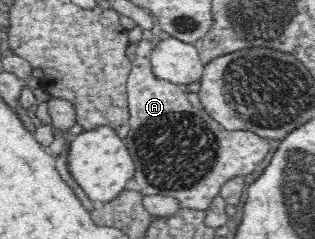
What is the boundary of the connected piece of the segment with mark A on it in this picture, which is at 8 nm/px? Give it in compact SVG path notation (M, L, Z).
M146 38L137 43L136 59L131 63L126 86L127 103L132 119L129 133L124 137L128 151L136 166L134 181L146 195L164 195L177 198L184 208L208 210L216 198L221 197L223 185L232 178L248 175L264 161L271 151L271 143L250 131L226 131L212 119L204 108L190 104L186 88L170 82L161 82L151 71L151 54L154 46Z

